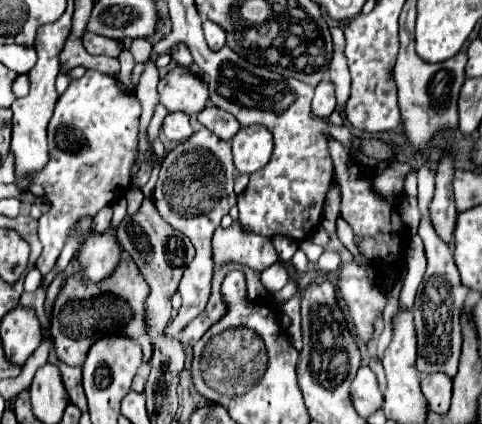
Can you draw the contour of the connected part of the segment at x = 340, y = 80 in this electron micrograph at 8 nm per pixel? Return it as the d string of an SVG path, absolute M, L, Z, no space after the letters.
M335 54L329 66L329 80L335 86L335 94L337 94L337 104L345 106L347 98L349 98L349 86L351 86L351 78L349 78L349 68L347 68L347 60L343 54Z

